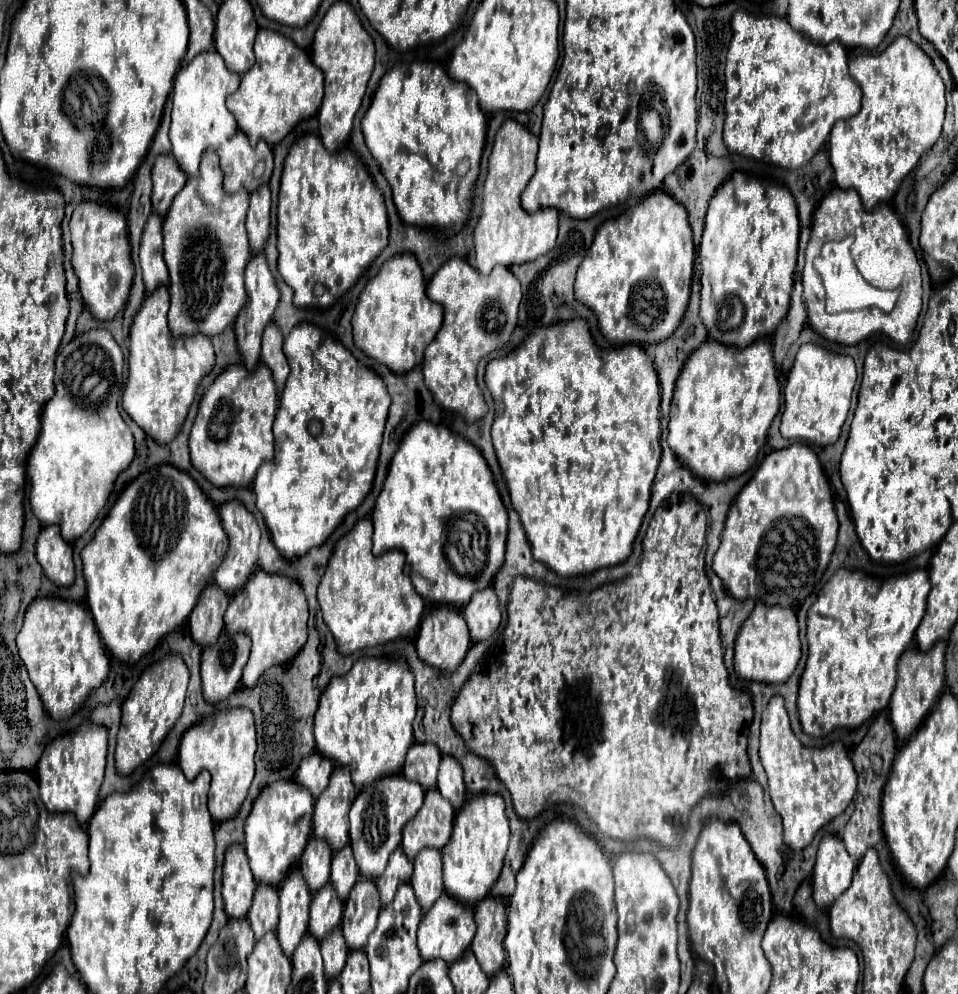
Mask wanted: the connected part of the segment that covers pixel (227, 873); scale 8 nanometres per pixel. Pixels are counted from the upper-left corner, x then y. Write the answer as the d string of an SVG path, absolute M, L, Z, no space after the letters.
M242 846L228 848L222 870L222 898L230 918L244 918L248 914L254 890L256 882L250 872L244 848Z

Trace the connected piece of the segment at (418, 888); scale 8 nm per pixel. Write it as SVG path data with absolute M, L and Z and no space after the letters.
M426 848L424 852L420 852L420 856L414 858L414 874L410 884L422 906L422 912L428 912L444 892L442 860L436 848Z

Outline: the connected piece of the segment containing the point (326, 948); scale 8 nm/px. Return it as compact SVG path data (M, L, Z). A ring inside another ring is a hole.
M336 928L332 934L328 934L322 942L320 942L320 948L322 948L322 958L324 958L324 974L326 978L336 978L344 964L346 964L346 958L348 958L348 948L346 948L346 942L344 942L344 936L340 932L340 928Z

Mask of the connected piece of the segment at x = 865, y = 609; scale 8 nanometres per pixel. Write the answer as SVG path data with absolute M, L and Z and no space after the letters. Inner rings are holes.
M838 570L820 590L808 610L808 662L798 688L798 718L808 736L826 736L836 728L858 728L876 712L882 712L896 686L896 664L900 654L912 644L914 632L924 616L926 596L931 590L926 570L876 580L858 570Z

